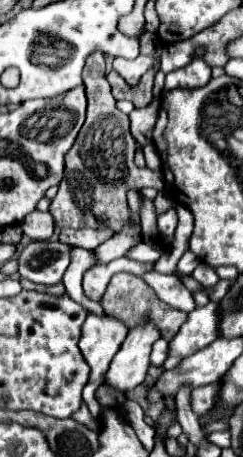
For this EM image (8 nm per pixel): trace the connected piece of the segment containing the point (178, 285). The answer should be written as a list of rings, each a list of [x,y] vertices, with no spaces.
[[[150,270],[142,276],[144,276],[146,284],[152,286],[154,292],[164,302],[168,302],[170,306],[184,310],[184,312],[192,312],[196,308],[192,294],[188,292],[188,288],[176,276],[166,276],[166,274],[160,274],[160,272],[154,272],[154,270]]]

